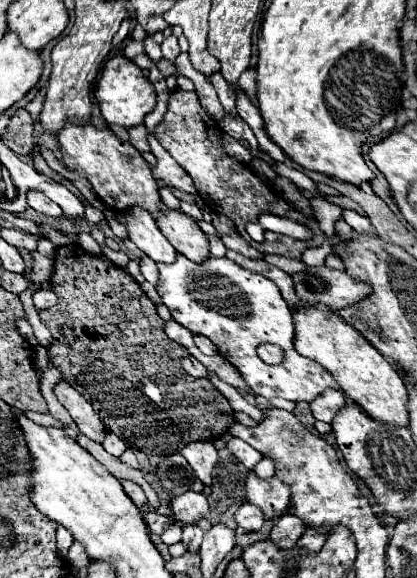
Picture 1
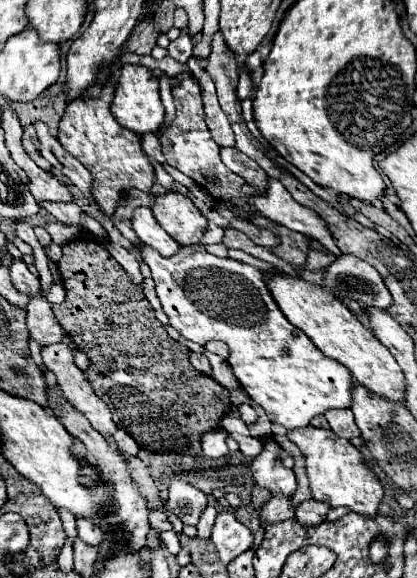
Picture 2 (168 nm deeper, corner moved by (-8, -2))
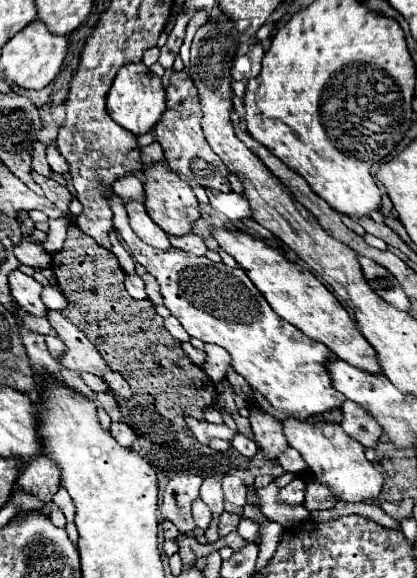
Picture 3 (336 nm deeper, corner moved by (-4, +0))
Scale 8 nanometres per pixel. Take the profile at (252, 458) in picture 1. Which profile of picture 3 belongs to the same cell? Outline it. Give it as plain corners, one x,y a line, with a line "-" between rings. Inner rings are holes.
241,433
235,435
235,439
231,441
231,445
233,445
243,457
247,457
247,459
253,459
253,455
257,453
257,445
255,445
251,439
247,439
245,435
241,435

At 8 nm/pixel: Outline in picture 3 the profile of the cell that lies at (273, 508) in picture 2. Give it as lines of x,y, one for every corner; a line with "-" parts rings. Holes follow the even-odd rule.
293,479
289,485
285,485
281,489
279,497
281,497
283,503
289,503
289,505
303,503
303,499
305,499
305,483
301,479

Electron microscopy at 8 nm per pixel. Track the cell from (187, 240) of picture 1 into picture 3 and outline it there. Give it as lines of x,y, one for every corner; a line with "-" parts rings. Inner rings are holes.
165,161
147,165
143,169
145,173
145,209
149,217
167,233
167,235
187,235
193,229
193,223
201,217
199,215
199,201
193,193
193,189
175,173
169,169

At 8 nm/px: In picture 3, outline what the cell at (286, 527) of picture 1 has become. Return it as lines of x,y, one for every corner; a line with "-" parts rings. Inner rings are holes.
313,481
313,483
307,485
307,497
305,497
305,503
303,505
309,511
315,511
315,509
331,509
335,503
337,503
337,499
335,499
335,495
331,493
331,489
327,485
317,483
317,481

